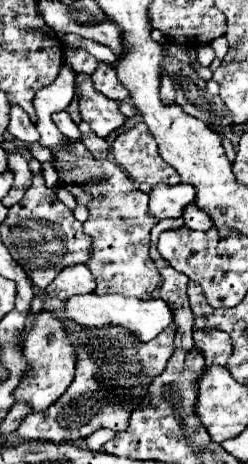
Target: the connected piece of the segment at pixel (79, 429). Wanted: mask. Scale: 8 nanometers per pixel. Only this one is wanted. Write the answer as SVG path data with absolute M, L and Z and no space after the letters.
M79 350L77 356L77 374L67 392L45 412L31 412L23 418L23 424L17 428L17 434L25 440L47 440L47 442L77 442L79 438L87 438L87 434L93 434L99 428L111 428L111 430L125 430L129 414L135 406L123 406L119 402L113 402L103 394L109 386L101 386L95 380L97 374L97 362L87 350Z

